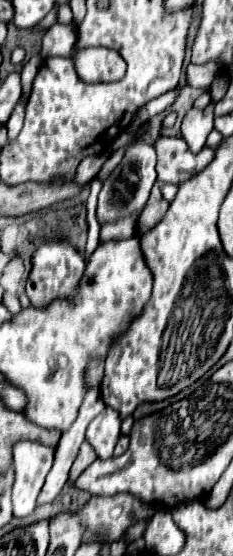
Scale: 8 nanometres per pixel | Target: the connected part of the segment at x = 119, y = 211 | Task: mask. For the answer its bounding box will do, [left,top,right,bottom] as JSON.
[97,142,157,224]

